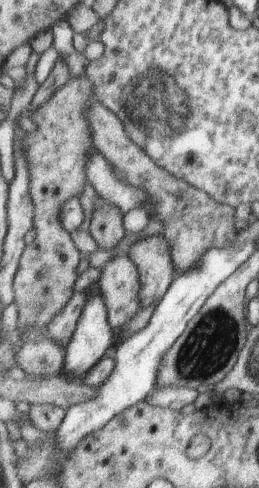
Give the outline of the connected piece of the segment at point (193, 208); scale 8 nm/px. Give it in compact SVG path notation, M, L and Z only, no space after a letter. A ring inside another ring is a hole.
M98 98L86 112L93 133L94 146L105 160L117 170L125 184L143 187L155 203L156 217L165 222L161 235L165 235L171 247L176 272L184 273L198 267L206 250L229 246L238 235L235 230L236 207L216 201L210 194L192 187L160 166L130 135L118 113L105 106Z

